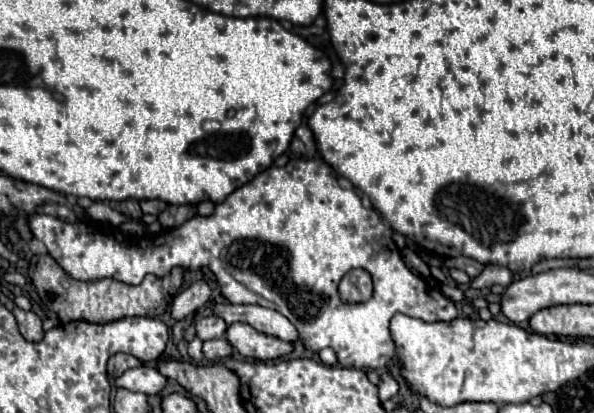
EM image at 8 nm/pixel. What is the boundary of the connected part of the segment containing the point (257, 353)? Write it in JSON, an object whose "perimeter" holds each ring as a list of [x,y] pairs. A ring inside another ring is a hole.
{"perimeter":[[[241,322],[231,324],[225,332],[225,338],[241,356],[253,360],[275,360],[287,356],[293,350],[289,342],[257,332],[249,324],[241,324]]]}

